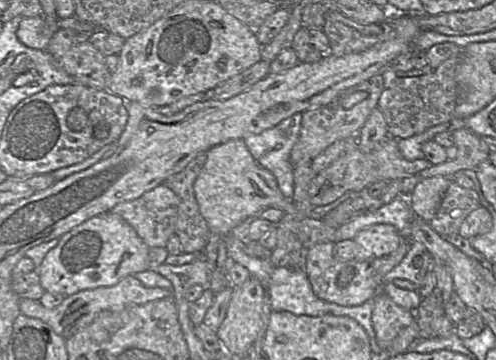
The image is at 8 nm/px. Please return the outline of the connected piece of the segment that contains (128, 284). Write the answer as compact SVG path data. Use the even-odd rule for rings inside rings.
M129 275L111 287L82 290L75 294L65 296L63 302L53 309L44 307L39 300L28 298L20 298L19 308L22 314L27 317L40 319L48 324L56 334L67 340L76 332L91 324L101 311L121 311L128 305L142 305L169 297L173 297L171 291L164 288L145 287L133 275Z

